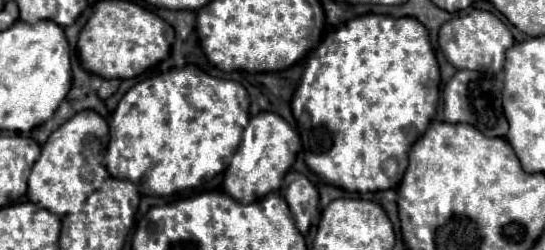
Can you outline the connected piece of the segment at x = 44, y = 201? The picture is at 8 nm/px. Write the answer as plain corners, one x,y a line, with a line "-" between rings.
79,111
57,131
51,133
41,149
41,157
31,169
27,197
37,207
43,207
55,215
67,215
79,211
87,195
95,191
105,177
109,177
103,167
103,153
109,143
109,127
105,119
95,111

